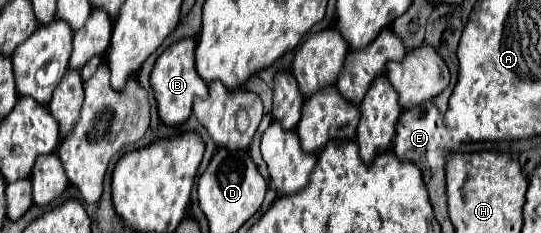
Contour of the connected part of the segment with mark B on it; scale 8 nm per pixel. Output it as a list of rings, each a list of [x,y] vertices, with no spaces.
[[[186,37],[182,41],[172,43],[154,63],[154,69],[152,69],[152,75],[150,75],[150,85],[154,89],[154,97],[156,97],[156,103],[158,103],[160,119],[166,125],[184,123],[190,117],[190,113],[192,113],[194,99],[208,95],[206,83],[198,77],[198,73],[194,69],[194,49],[196,49],[196,41]]]

